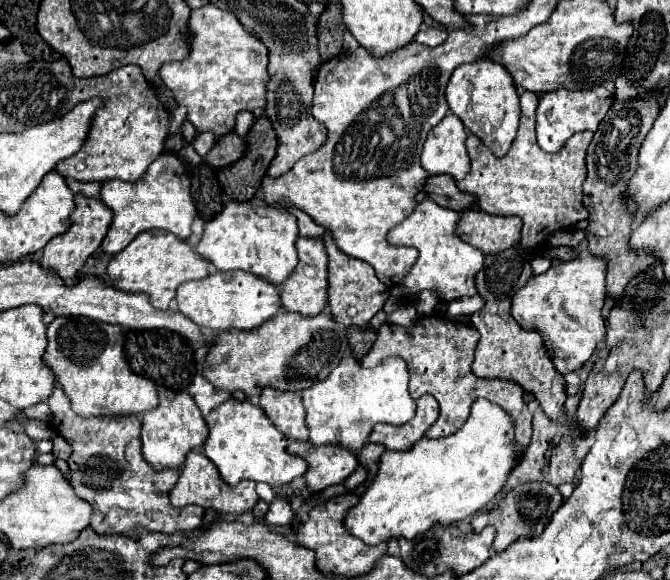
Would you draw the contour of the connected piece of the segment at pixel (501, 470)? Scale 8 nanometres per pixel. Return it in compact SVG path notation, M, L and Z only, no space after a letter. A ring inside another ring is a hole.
M479 398L471 406L471 416L455 434L437 440L421 438L411 450L405 452L385 450L379 458L375 478L367 484L367 490L361 494L359 502L347 510L343 526L351 536L357 536L369 546L377 546L391 538L413 540L417 534L427 532L435 524L449 526L483 510L503 488L515 464L517 456L513 452L513 420L497 404Z

